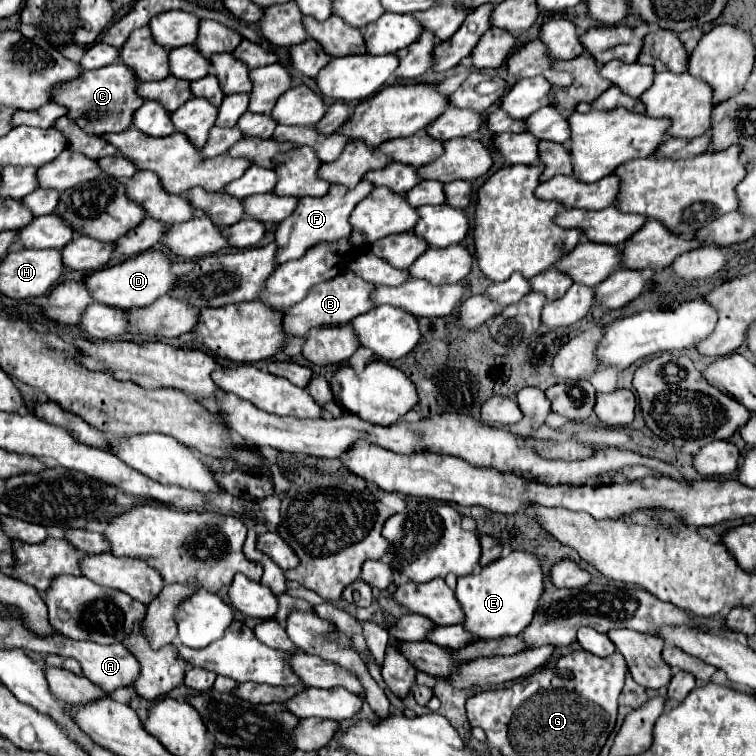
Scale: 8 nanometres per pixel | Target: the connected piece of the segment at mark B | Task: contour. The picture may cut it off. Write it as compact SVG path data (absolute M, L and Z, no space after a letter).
M342 272L342 274L334 276L328 282L312 286L304 300L300 300L292 308L284 310L282 330L288 336L306 336L308 330L316 328L316 326L342 326L342 324L348 324L352 318L356 318L356 314L364 314L364 310L374 308L372 302L370 302L372 290L374 290L374 286L364 282L362 278L356 278L356 274Z

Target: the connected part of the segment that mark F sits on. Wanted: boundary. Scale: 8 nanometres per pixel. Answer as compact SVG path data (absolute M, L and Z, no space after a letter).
M360 182L356 188L346 190L344 186L330 186L328 194L320 198L298 198L298 206L284 222L280 222L274 230L274 242L276 242L276 264L284 264L296 258L302 258L312 246L320 242L336 242L340 238L348 238L352 232L352 226L348 222L350 212L354 206L368 196L372 190L370 182Z

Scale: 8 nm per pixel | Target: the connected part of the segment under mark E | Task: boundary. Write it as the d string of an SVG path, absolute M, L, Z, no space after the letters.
M510 552L508 556L484 566L478 574L458 578L456 600L464 610L462 628L480 640L520 634L528 626L528 620L532 620L532 614L536 612L540 594L544 592L542 582L544 574L538 558L534 554L524 552Z

